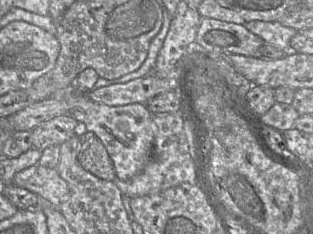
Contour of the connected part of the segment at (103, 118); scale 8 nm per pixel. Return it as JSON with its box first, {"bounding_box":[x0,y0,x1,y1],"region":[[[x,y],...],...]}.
{"bounding_box":[51,85,155,180],"region":[[[71,85],[56,91],[51,98],[65,101],[69,109],[66,115],[77,120],[83,130],[94,133],[100,139],[113,162],[116,178],[129,180],[143,170],[151,158],[155,138],[152,113],[146,104],[109,106],[97,103]]]}

